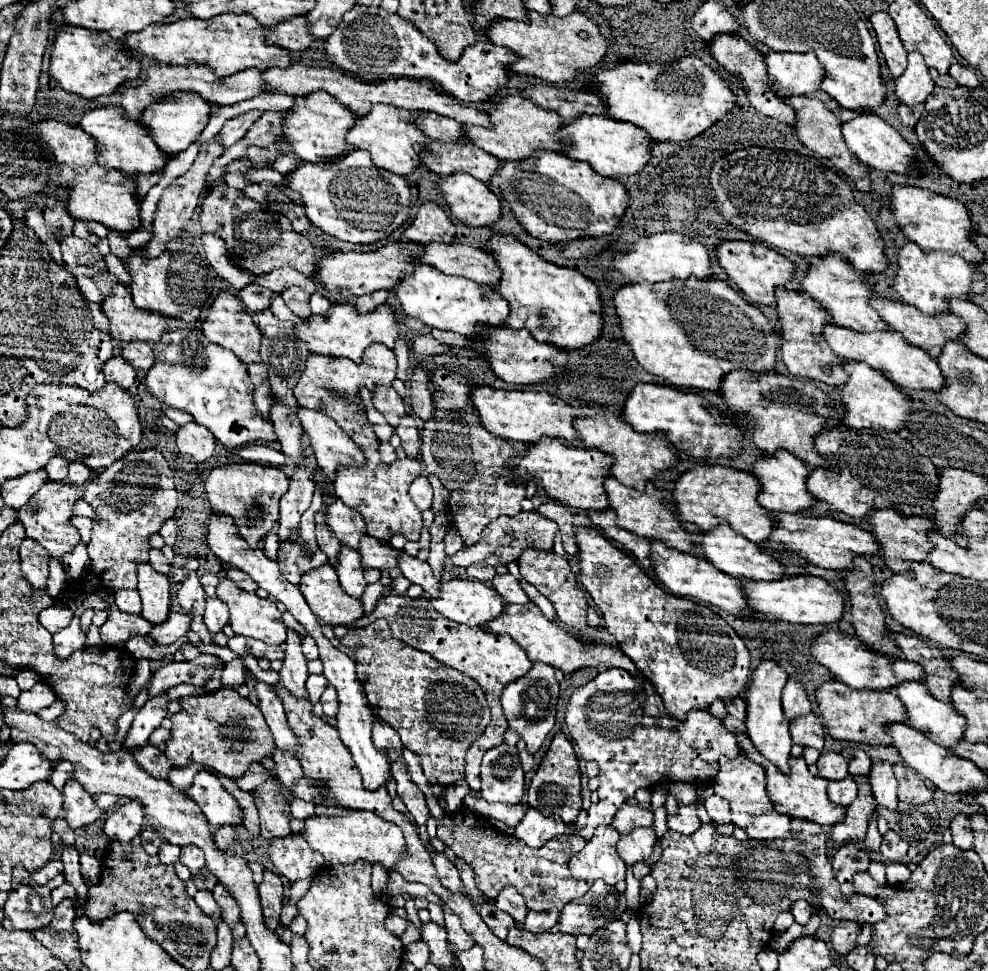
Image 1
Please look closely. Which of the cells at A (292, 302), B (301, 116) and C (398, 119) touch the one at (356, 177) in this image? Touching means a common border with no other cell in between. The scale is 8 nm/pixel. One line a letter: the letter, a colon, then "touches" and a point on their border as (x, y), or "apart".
A: apart
B: touches (328, 159)
C: touches (376, 165)

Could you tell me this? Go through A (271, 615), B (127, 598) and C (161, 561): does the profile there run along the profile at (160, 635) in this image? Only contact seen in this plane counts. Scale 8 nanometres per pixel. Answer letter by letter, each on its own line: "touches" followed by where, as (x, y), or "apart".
A: apart
B: apart
C: apart

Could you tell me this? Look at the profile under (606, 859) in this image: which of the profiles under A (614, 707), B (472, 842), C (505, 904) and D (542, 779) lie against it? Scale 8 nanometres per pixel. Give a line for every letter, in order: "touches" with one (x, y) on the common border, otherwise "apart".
A: touches (596, 828)
B: touches (570, 869)
C: apart
D: apart

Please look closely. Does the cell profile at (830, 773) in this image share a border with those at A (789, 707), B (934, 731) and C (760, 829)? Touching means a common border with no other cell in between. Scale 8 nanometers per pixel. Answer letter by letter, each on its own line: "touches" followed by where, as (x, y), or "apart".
A: apart
B: apart
C: apart

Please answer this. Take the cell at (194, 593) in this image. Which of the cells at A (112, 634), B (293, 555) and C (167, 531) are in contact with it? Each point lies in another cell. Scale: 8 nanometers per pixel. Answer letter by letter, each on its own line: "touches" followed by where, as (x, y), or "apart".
A: apart
B: apart
C: apart

